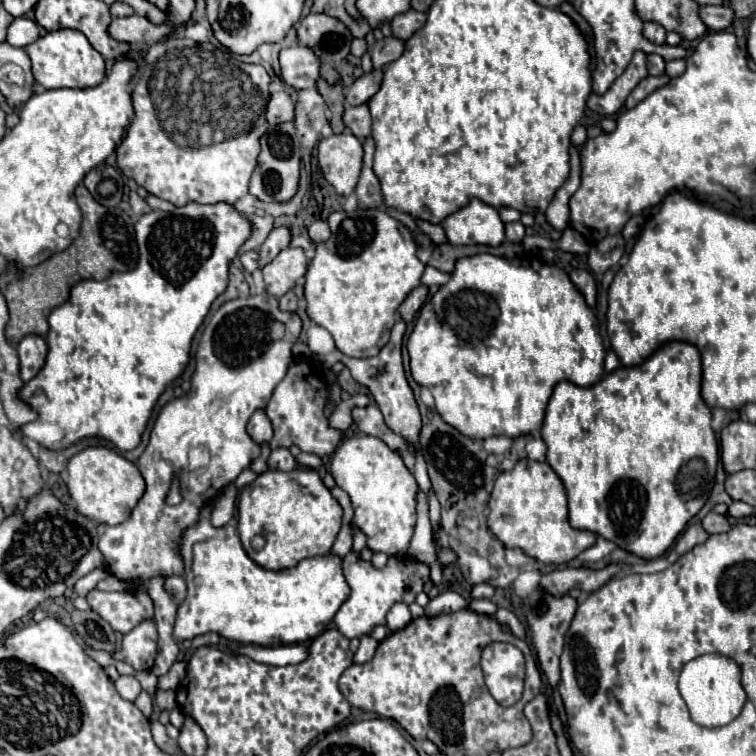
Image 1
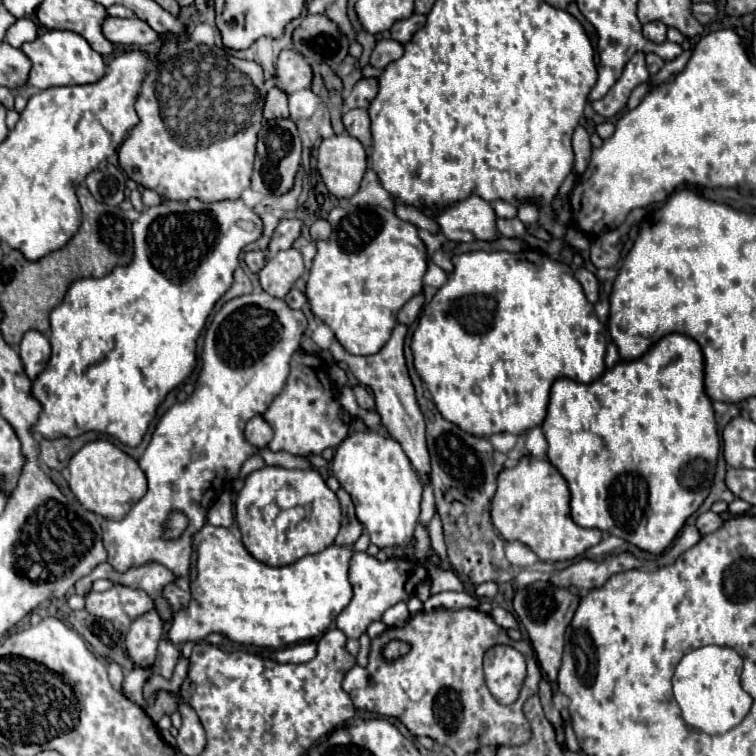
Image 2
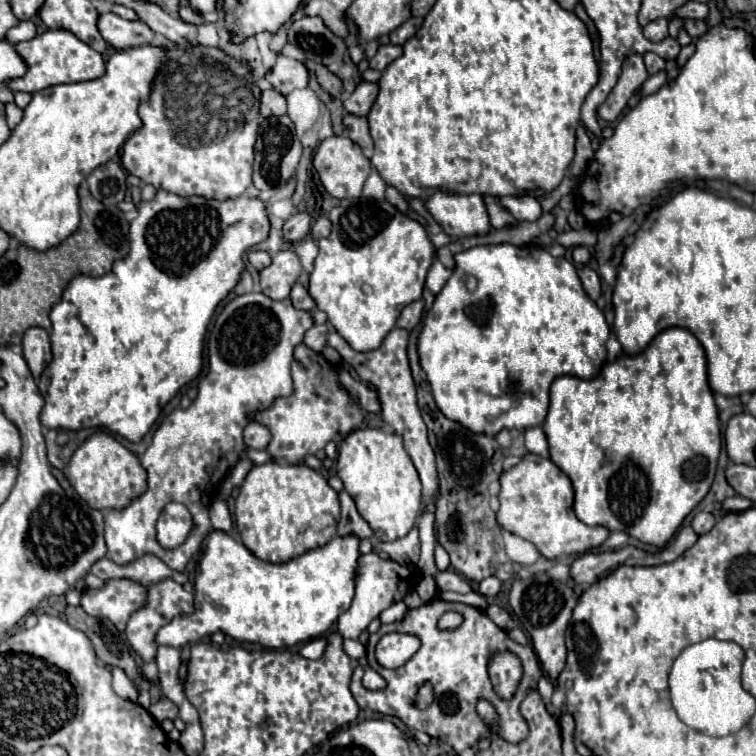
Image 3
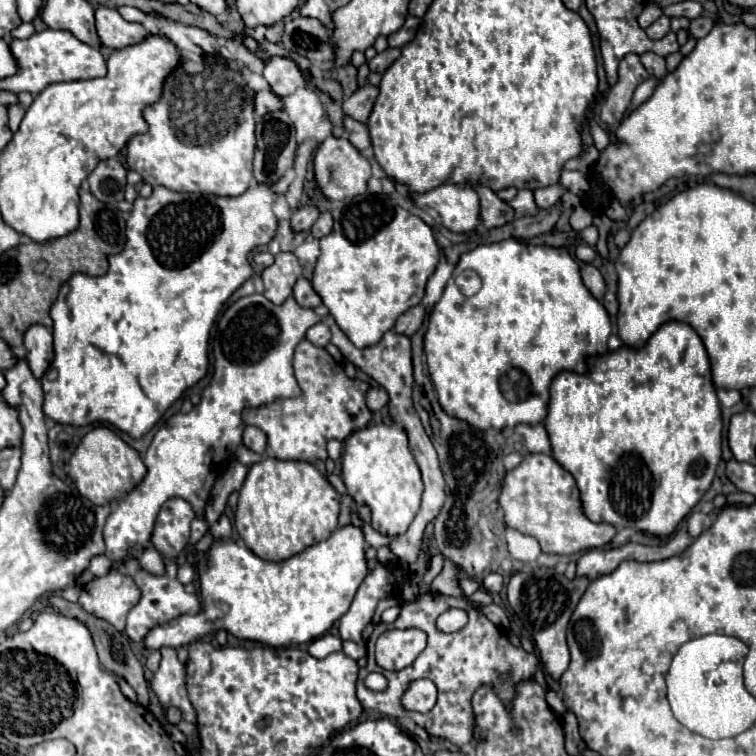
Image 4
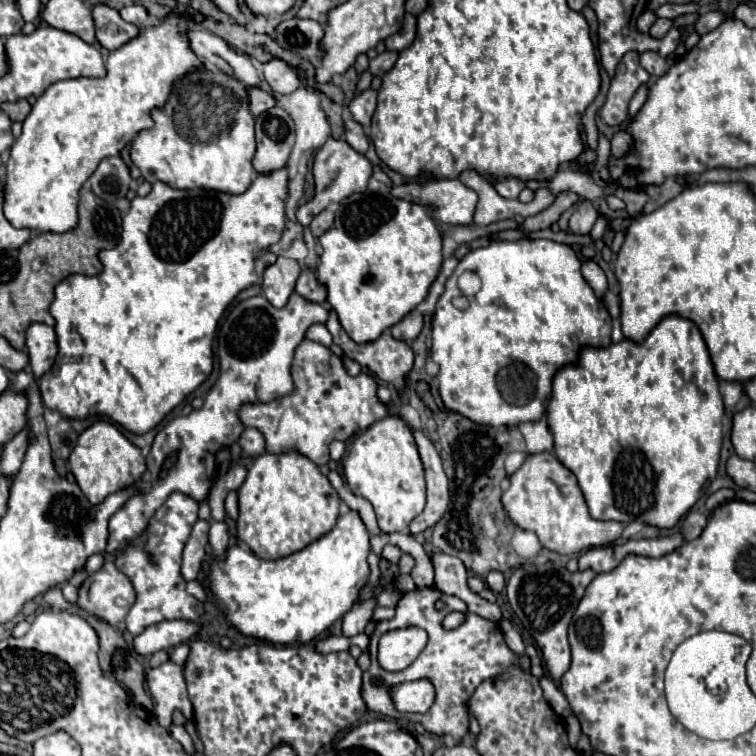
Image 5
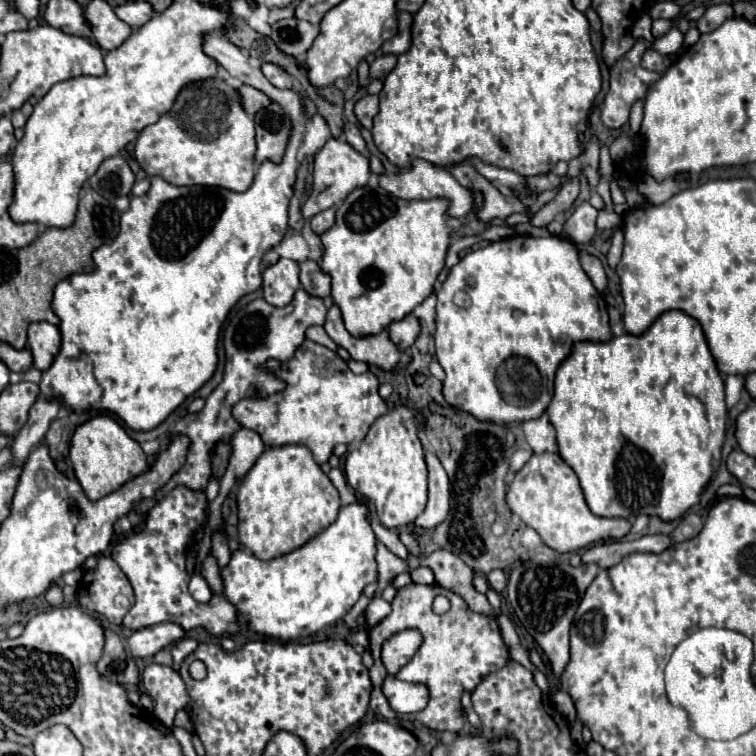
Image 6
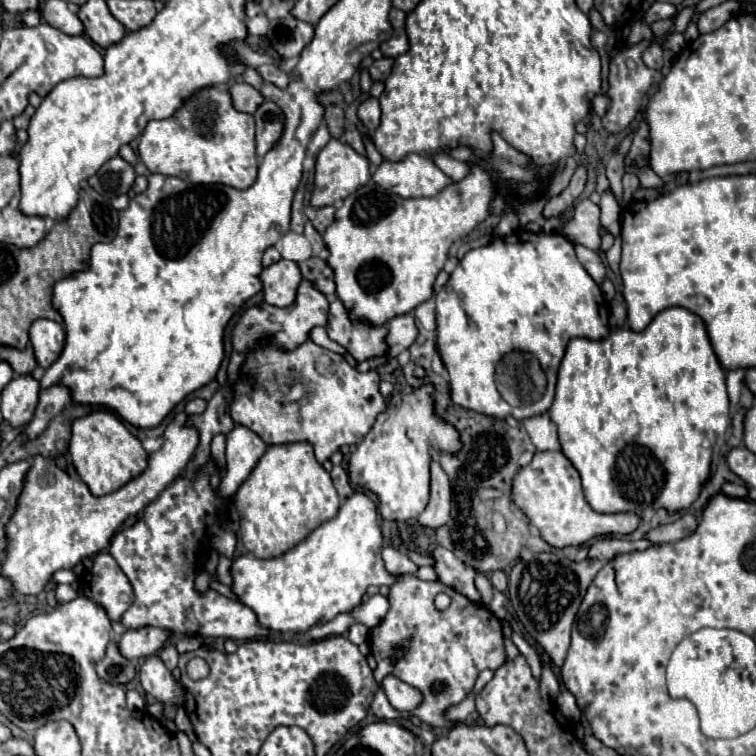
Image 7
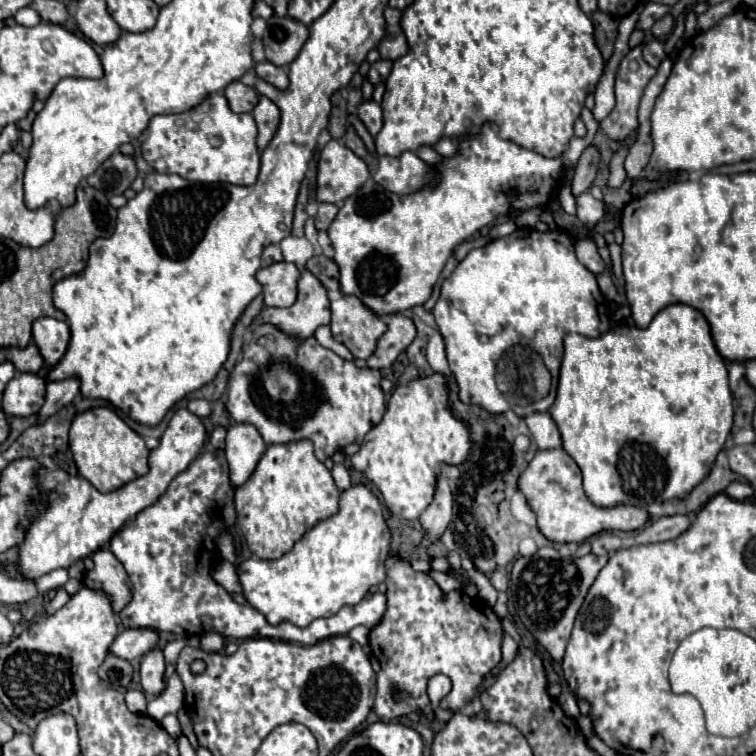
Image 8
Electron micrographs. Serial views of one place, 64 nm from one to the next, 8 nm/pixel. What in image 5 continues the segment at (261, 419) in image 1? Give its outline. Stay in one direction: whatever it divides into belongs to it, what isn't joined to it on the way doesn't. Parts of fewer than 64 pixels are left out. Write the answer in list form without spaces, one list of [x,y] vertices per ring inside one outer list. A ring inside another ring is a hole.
[[[244,428],[238,444],[244,450],[244,456],[256,458],[260,454],[264,454],[264,436],[260,434],[260,430],[252,430],[252,428]]]

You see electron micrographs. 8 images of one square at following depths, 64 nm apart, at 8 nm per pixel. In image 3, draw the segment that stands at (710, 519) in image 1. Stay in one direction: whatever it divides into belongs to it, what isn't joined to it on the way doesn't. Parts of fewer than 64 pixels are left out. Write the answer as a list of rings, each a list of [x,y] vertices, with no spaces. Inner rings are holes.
[[[698,512],[692,520],[692,528],[696,534],[706,534],[716,524],[716,516],[710,512]]]

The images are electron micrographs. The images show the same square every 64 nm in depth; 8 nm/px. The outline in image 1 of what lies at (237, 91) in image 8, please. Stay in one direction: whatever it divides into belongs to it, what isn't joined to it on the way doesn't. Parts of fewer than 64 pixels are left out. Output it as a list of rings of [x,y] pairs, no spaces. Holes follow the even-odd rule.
[[[274,92],[268,108],[266,108],[266,120],[270,124],[280,124],[280,122],[292,122],[294,120],[294,102],[286,92]]]

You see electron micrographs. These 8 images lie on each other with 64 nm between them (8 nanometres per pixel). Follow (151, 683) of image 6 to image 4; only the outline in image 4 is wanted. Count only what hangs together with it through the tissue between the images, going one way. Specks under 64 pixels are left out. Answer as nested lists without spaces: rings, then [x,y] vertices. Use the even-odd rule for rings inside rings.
[[[174,648],[160,650],[162,660],[158,672],[152,676],[152,690],[163,708],[180,708],[182,718],[196,726],[196,710],[192,708],[184,686],[184,664],[178,662]]]

